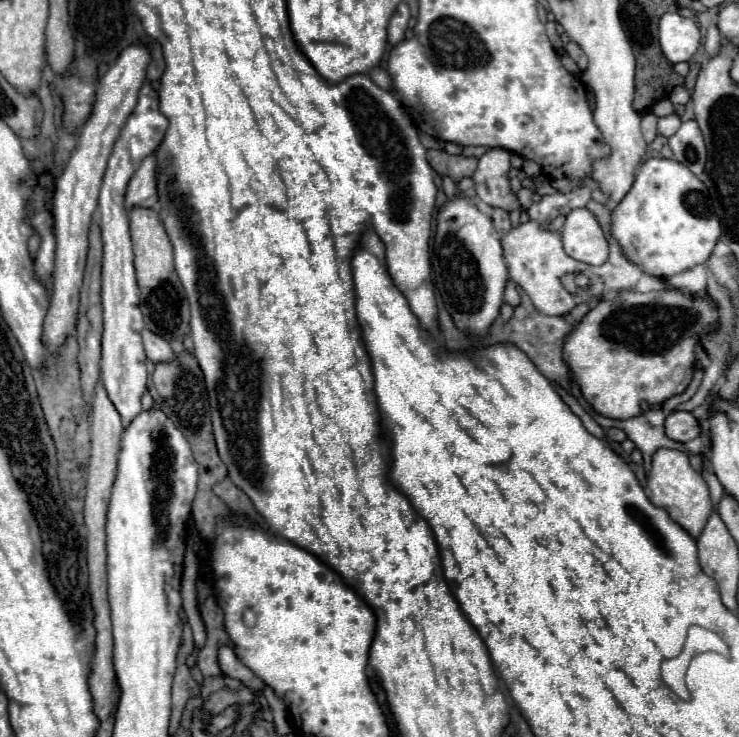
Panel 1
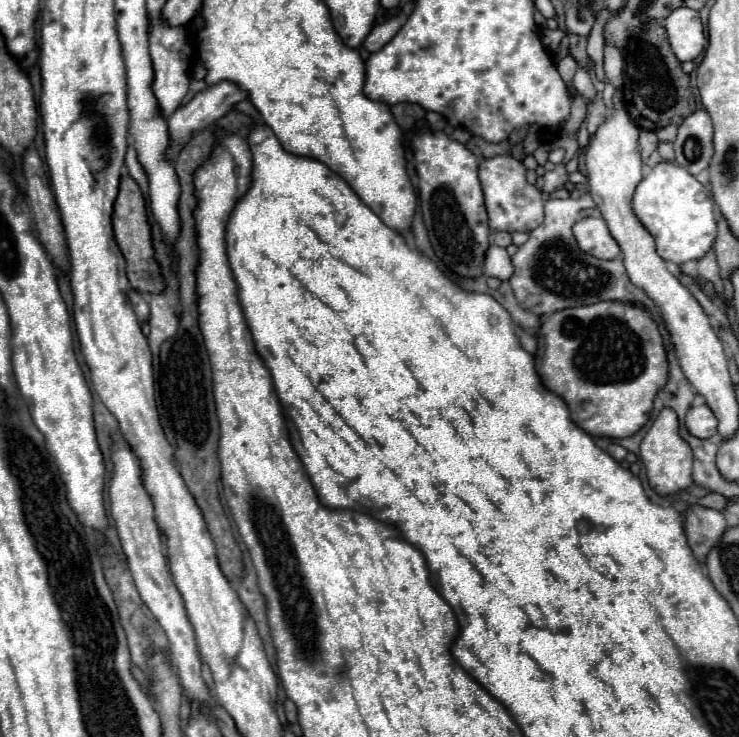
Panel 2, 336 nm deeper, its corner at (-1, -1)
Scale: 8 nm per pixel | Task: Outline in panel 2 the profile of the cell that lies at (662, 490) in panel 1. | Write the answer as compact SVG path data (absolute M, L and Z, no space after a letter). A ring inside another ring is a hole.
M663 408L659 412L659 416L653 420L649 432L641 440L641 460L645 464L651 488L661 496L681 492L693 482L693 476L691 476L691 446L687 446L687 442L679 436L679 420L677 420L675 410Z

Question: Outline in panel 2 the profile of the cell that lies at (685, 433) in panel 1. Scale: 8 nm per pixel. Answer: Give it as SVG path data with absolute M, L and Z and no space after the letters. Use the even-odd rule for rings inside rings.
M707 404L691 408L687 412L685 424L687 424L689 432L697 438L713 438L717 434L717 418Z

